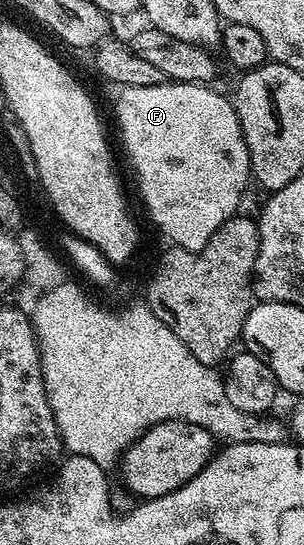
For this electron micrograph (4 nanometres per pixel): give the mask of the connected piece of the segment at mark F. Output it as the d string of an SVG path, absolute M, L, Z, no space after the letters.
M167 81L160 85L148 85L147 87L128 87L121 92L122 96L118 99L118 127L122 130L122 143L126 146L126 151L130 154L130 163L134 166L134 171L138 174L138 187L142 190L142 199L146 202L146 211L150 214L150 219L170 238L169 242L175 247L183 247L189 251L199 251L208 245L212 233L220 229L232 218L239 214L242 203L242 194L246 191L246 186L251 186L252 176L250 174L250 154L246 138L242 132L242 126L238 120L238 114L233 102L226 99L215 88L201 83L176 83Z

